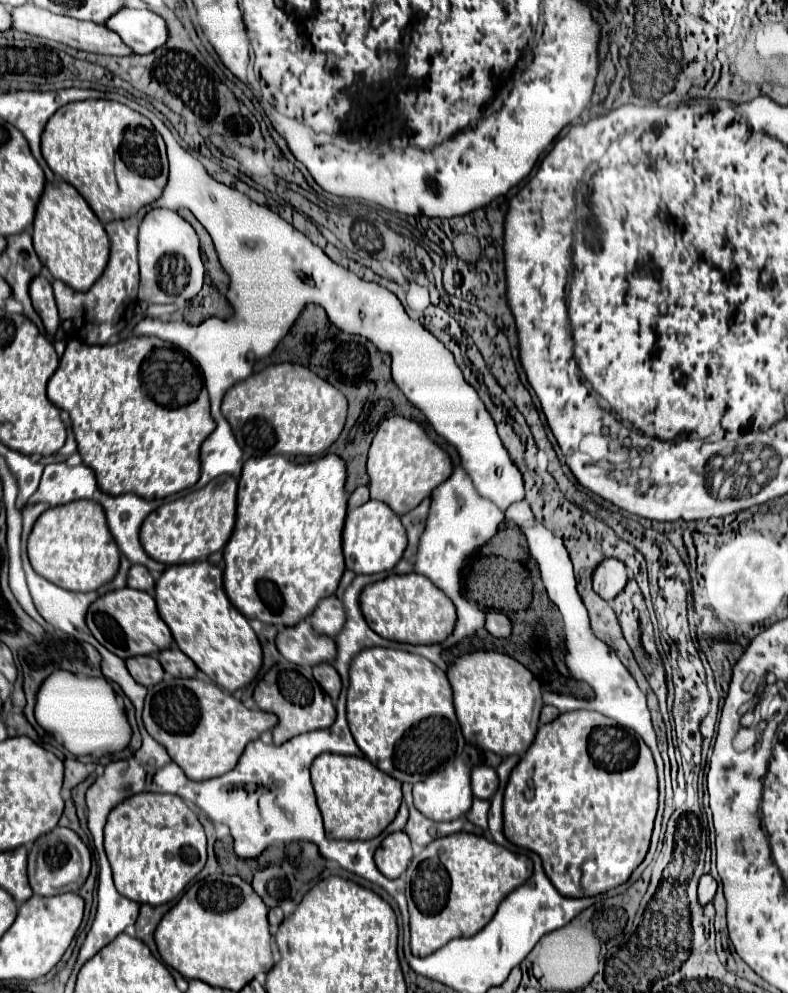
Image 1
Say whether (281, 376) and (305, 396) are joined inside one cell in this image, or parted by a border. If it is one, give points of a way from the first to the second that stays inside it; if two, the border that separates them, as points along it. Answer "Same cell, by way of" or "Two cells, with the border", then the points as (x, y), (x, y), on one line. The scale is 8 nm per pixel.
Same cell, by way of (280, 374), (293, 374)

